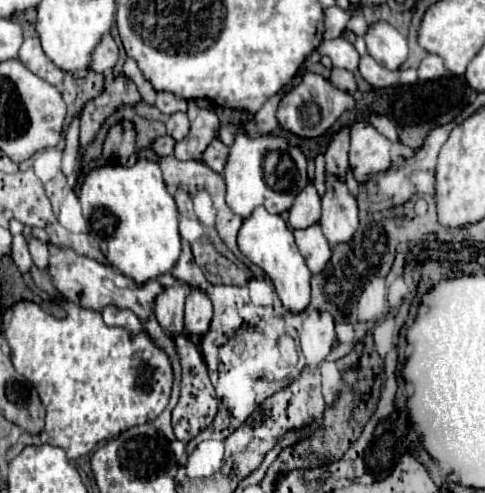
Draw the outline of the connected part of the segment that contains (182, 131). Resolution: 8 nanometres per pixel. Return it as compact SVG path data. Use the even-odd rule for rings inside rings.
M174 113L170 119L168 119L168 123L166 123L166 131L168 131L168 135L174 139L174 141L182 141L184 137L186 137L186 133L188 133L188 117L186 117L186 113Z

